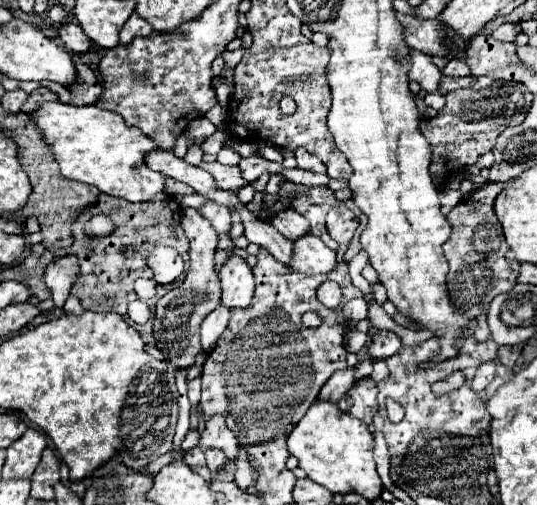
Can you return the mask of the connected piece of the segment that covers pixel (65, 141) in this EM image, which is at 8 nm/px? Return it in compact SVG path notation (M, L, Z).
M62 101L42 103L30 119L42 133L44 143L52 149L64 179L82 181L98 187L106 195L122 197L128 201L148 201L164 189L166 177L146 167L144 155L154 151L156 145L138 127L128 127L118 113L110 113L96 105L76 107Z

